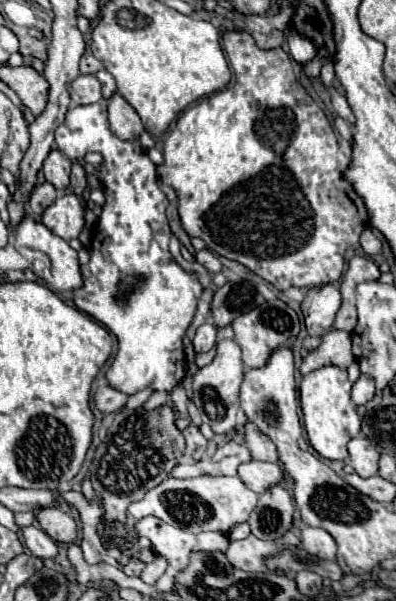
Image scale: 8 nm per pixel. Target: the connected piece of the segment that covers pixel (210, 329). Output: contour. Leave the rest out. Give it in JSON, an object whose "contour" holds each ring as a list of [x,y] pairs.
{"contour":[[[206,322],[202,324],[198,330],[196,330],[196,336],[194,336],[194,350],[196,352],[208,352],[214,342],[216,342],[216,326],[212,322]]]}

